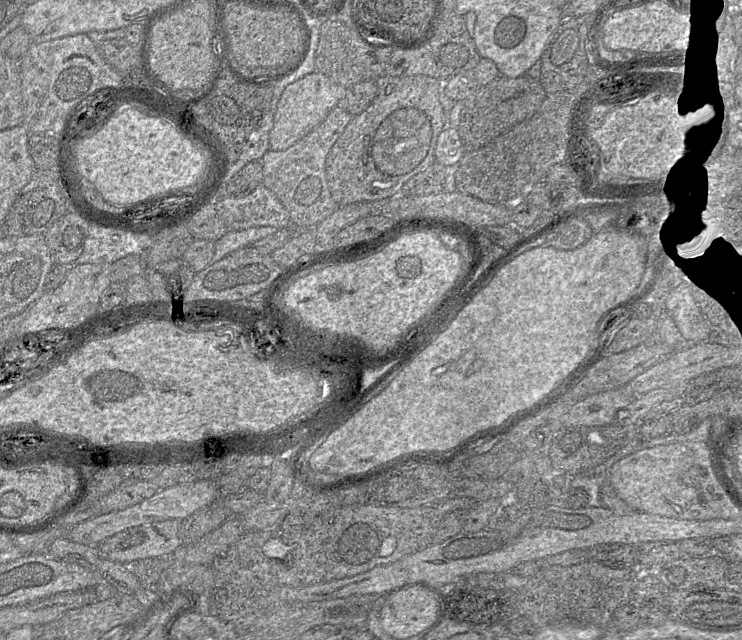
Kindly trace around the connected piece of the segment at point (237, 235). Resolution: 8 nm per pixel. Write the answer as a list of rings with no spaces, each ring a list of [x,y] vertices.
[[[257,226],[244,230],[228,230],[228,232],[215,241],[214,254],[211,262],[217,262],[228,254],[251,245],[257,240],[274,234],[278,228],[273,226]]]

